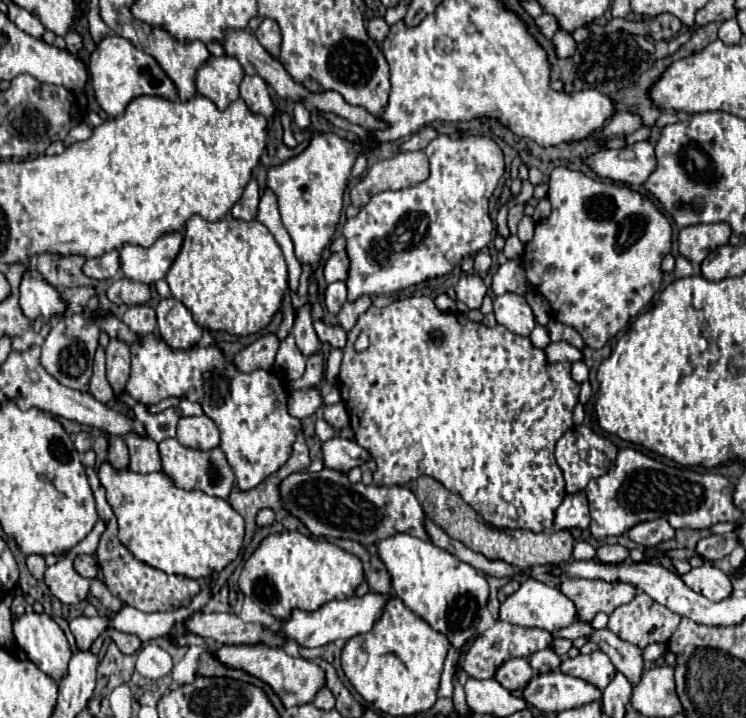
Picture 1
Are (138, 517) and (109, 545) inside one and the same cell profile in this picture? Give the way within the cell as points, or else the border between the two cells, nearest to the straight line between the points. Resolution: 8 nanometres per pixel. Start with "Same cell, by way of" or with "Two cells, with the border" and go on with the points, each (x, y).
Two cells, with the border (114, 517), (117, 519), (119, 527), (118, 539), (138, 561), (164, 571), (168, 575), (183, 575), (190, 578)

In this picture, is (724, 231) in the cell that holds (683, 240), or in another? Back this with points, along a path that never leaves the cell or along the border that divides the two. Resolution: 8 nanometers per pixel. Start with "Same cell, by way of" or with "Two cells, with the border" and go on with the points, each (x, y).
Same cell, by way of (698, 231), (717, 229)

